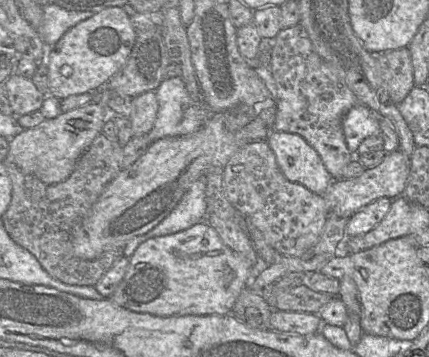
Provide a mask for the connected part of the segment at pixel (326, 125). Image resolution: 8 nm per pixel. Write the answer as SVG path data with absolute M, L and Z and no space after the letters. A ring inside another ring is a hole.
M299 24L281 29L271 41L269 69L276 86L274 130L300 135L316 150L332 178L341 179L343 168L354 158L345 142L342 120L349 109L360 104L357 97L339 76L338 71L314 50L306 30Z

